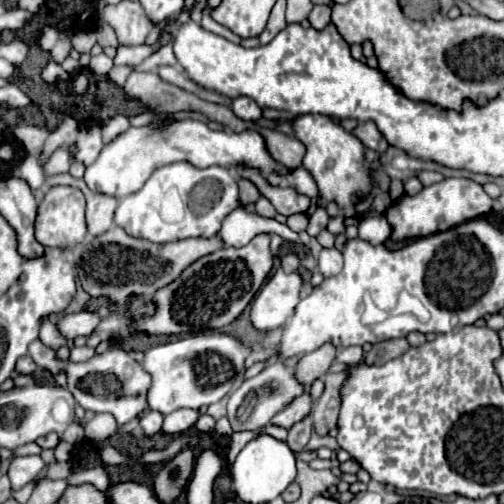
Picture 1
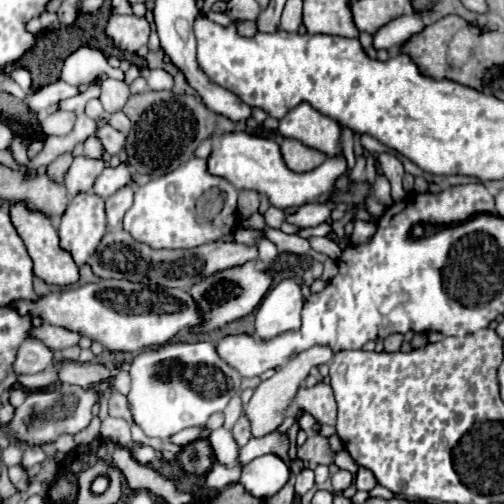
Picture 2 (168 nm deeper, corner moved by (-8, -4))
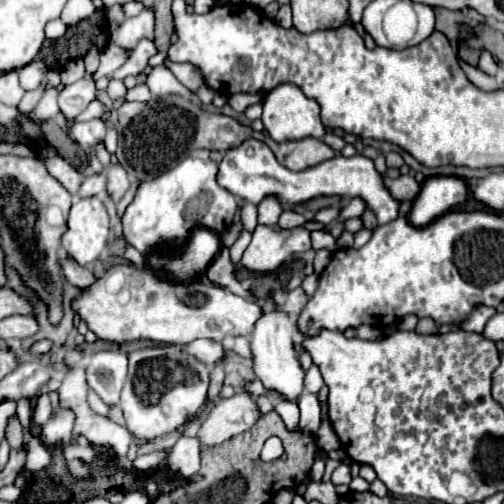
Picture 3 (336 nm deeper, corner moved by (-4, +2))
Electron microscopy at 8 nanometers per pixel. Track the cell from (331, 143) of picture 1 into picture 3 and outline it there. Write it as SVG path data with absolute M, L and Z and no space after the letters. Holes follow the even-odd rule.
M278 84L272 88L264 102L262 102L262 124L266 132L270 134L272 140L276 142L286 142L286 140L302 140L308 136L322 138L324 136L324 126L320 122L320 112L318 112L318 102L304 96L302 90L294 84Z

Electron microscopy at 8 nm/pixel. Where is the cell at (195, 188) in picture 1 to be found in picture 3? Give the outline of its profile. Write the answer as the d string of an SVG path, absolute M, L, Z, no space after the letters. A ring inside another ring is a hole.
M186 158L162 176L144 182L136 200L122 216L126 240L142 254L150 254L152 248L160 242L186 240L190 230L198 226L224 234L232 224L238 204L236 196L216 182L216 170L218 164L210 158Z

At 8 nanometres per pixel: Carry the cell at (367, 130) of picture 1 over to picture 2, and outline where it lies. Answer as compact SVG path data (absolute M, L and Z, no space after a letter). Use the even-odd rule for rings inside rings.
M382 152L376 158L378 158L378 162L380 162L382 170L384 170L384 176L392 184L392 200L394 202L400 202L406 196L404 190L402 190L402 176L404 176L402 162L394 154L390 154L390 152Z

